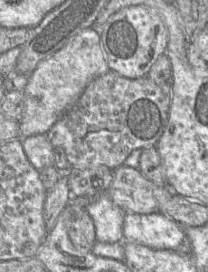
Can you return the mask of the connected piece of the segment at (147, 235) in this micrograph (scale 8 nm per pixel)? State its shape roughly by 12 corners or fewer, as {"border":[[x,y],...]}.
{"border":[[125,213],[124,241],[191,255],[184,227],[161,213]]}

